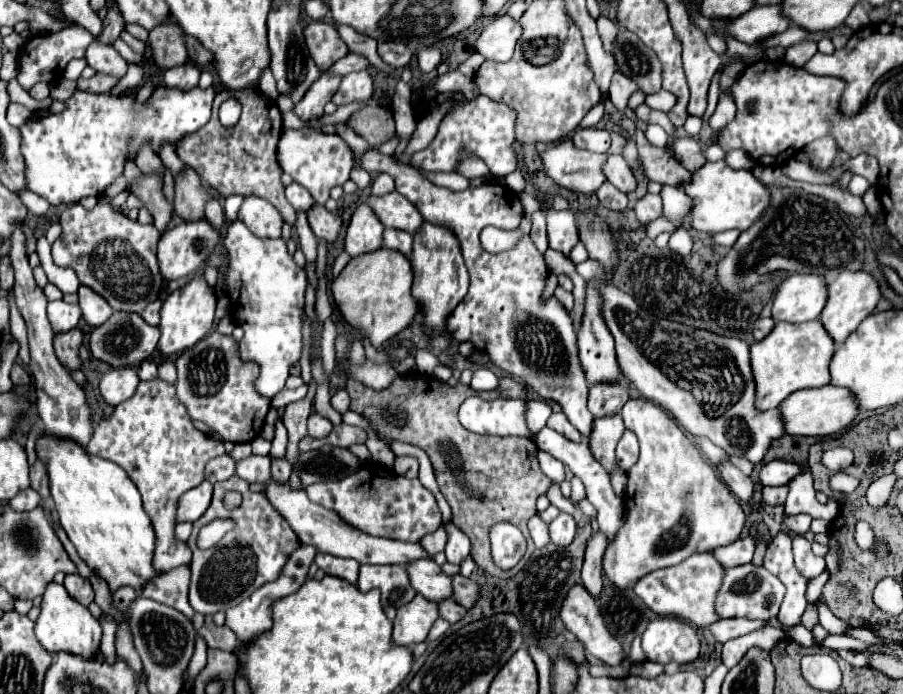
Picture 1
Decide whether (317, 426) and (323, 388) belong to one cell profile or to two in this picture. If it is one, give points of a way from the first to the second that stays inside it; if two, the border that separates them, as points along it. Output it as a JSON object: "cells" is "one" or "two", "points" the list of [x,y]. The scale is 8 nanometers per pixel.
{"cells":"two","points":[[313,411],[316,411],[318,414],[320,414],[320,416],[326,417],[326,420],[329,420],[333,424],[333,427]]}

